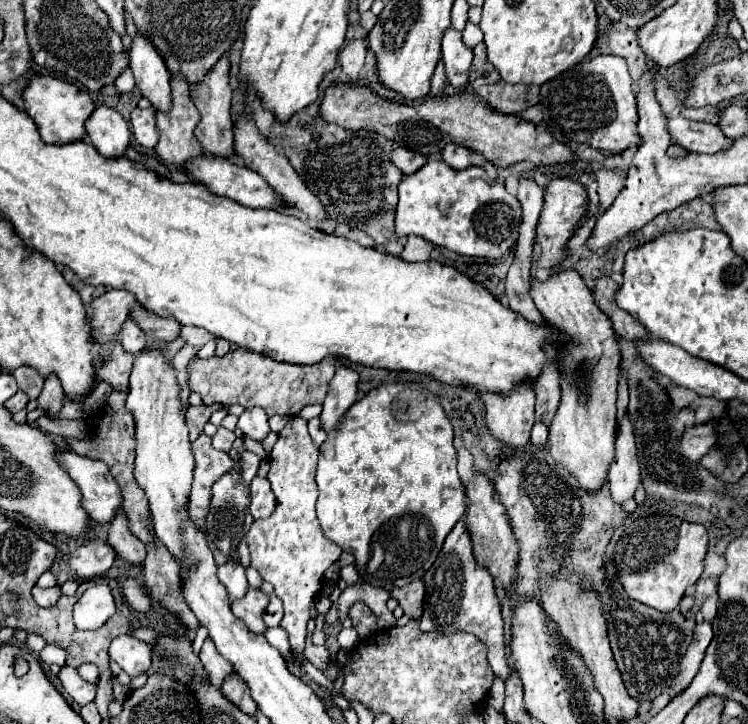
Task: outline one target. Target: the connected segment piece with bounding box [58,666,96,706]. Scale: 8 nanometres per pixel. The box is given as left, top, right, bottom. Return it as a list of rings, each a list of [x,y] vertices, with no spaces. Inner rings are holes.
[[[62,666],[60,672],[58,672],[58,678],[60,678],[60,682],[62,682],[62,688],[64,688],[80,706],[84,706],[84,704],[88,704],[88,702],[94,700],[94,696],[96,696],[96,684],[84,682],[74,668]]]

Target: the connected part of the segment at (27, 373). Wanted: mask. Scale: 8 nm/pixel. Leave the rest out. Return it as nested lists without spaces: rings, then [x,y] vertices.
[[[18,366],[18,368],[12,372],[12,376],[16,378],[18,388],[20,388],[22,392],[26,392],[30,400],[34,400],[34,398],[40,396],[44,378],[38,374],[36,368],[30,368],[30,366]]]

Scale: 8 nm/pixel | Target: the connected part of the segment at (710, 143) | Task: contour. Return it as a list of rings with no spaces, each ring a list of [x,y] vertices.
[[[680,114],[668,118],[668,128],[672,140],[684,146],[688,152],[716,154],[720,150],[726,150],[732,144],[732,140],[724,136],[720,126],[708,122],[692,122],[682,118]]]

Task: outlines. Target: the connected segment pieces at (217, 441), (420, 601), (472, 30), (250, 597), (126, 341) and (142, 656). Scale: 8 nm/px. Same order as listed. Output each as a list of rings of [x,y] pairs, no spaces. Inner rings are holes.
[[[218,426],[216,434],[212,436],[212,446],[214,446],[216,450],[230,452],[230,448],[232,448],[232,442],[234,442],[234,440],[236,440],[236,434],[234,434],[234,432],[226,430],[224,426]]]
[[[416,580],[404,588],[394,588],[392,590],[392,598],[398,600],[400,608],[404,610],[406,616],[410,616],[412,620],[418,620],[422,616],[422,606],[424,606],[424,580]]]
[[[466,22],[466,28],[462,30],[462,40],[464,40],[464,44],[466,44],[468,48],[474,48],[476,44],[482,42],[482,30],[480,30],[476,24]]]
[[[250,588],[246,592],[246,596],[242,600],[236,600],[230,608],[232,608],[232,614],[240,620],[246,622],[246,626],[252,630],[252,632],[258,632],[258,634],[264,634],[266,632],[266,624],[262,620],[262,614],[268,606],[268,596],[262,592],[262,590],[254,590]]]
[[[126,320],[120,332],[120,344],[128,354],[138,354],[146,348],[146,334],[132,320]]]
[[[122,634],[110,644],[110,658],[128,674],[138,676],[150,668],[150,646],[128,634]]]

